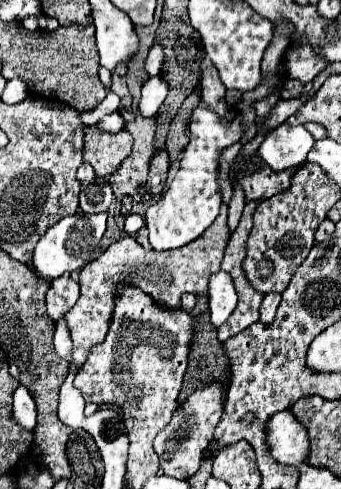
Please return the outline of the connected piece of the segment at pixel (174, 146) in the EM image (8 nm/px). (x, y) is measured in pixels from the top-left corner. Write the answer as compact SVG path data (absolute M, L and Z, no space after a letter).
M196 89L180 107L178 115L172 119L170 123L170 131L168 131L168 139L166 139L166 151L170 155L170 161L174 161L182 151L184 147L188 145L188 139L190 139L190 133L188 133L188 123L190 123L190 113L192 109L198 105L200 101L200 91Z

